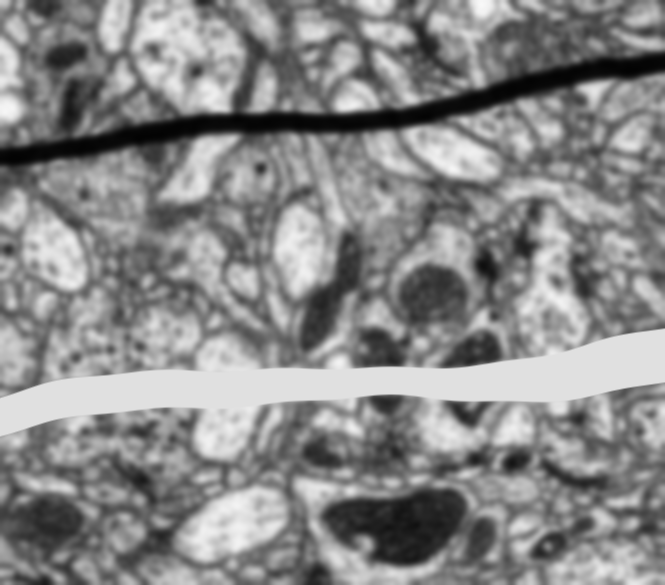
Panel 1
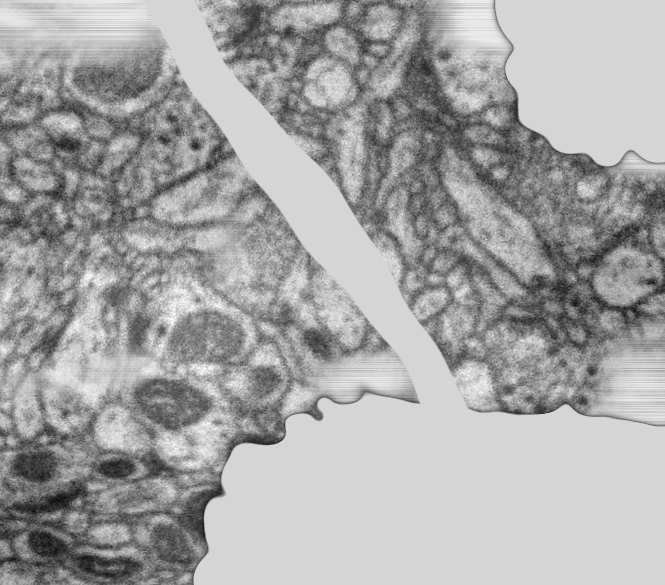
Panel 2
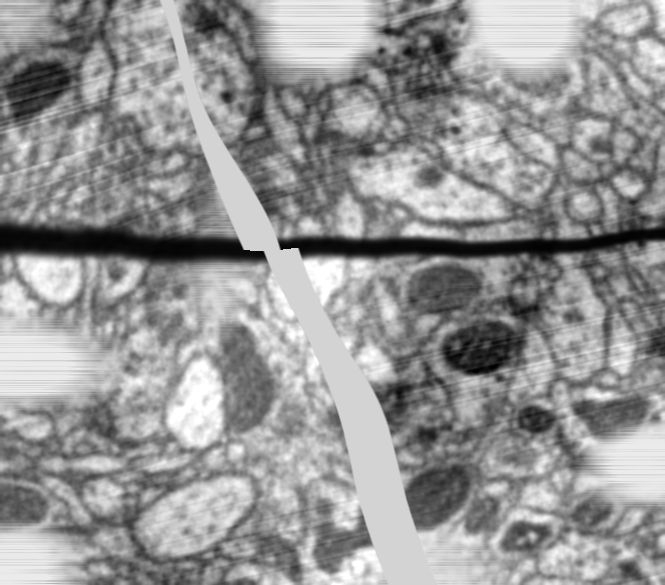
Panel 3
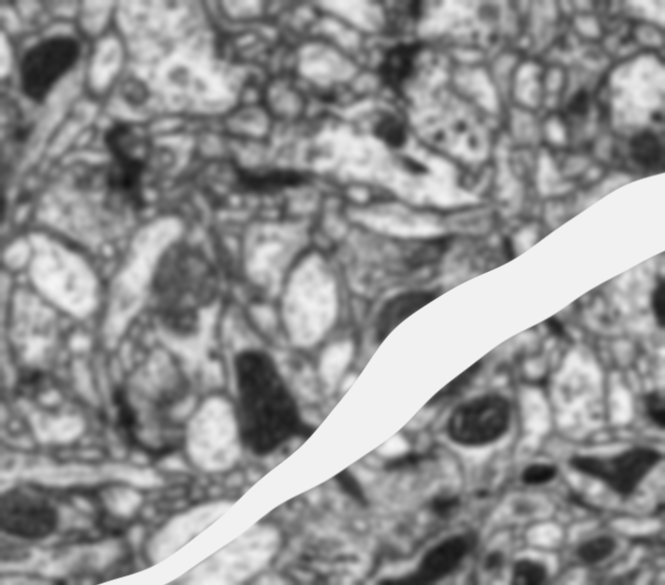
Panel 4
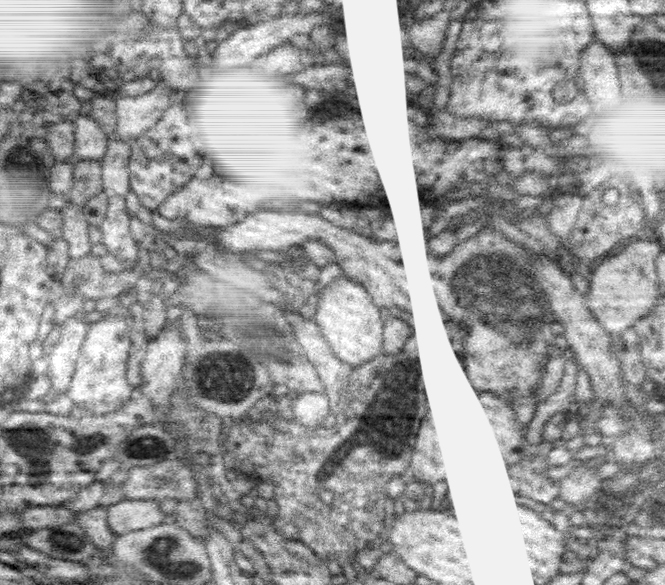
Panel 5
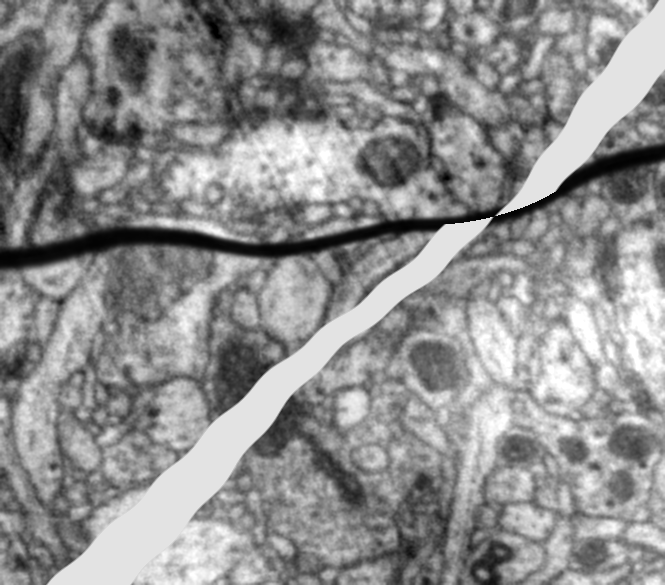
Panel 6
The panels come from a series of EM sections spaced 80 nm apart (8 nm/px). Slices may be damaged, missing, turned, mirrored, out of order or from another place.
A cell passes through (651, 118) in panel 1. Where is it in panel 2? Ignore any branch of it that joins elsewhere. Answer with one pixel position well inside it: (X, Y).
(39, 177)

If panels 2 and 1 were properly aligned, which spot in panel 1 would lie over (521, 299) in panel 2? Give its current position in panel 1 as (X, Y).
(162, 283)

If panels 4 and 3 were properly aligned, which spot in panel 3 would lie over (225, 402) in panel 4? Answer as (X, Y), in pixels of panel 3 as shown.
(206, 375)

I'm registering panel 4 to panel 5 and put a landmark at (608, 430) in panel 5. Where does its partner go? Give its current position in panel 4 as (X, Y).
(91, 429)

